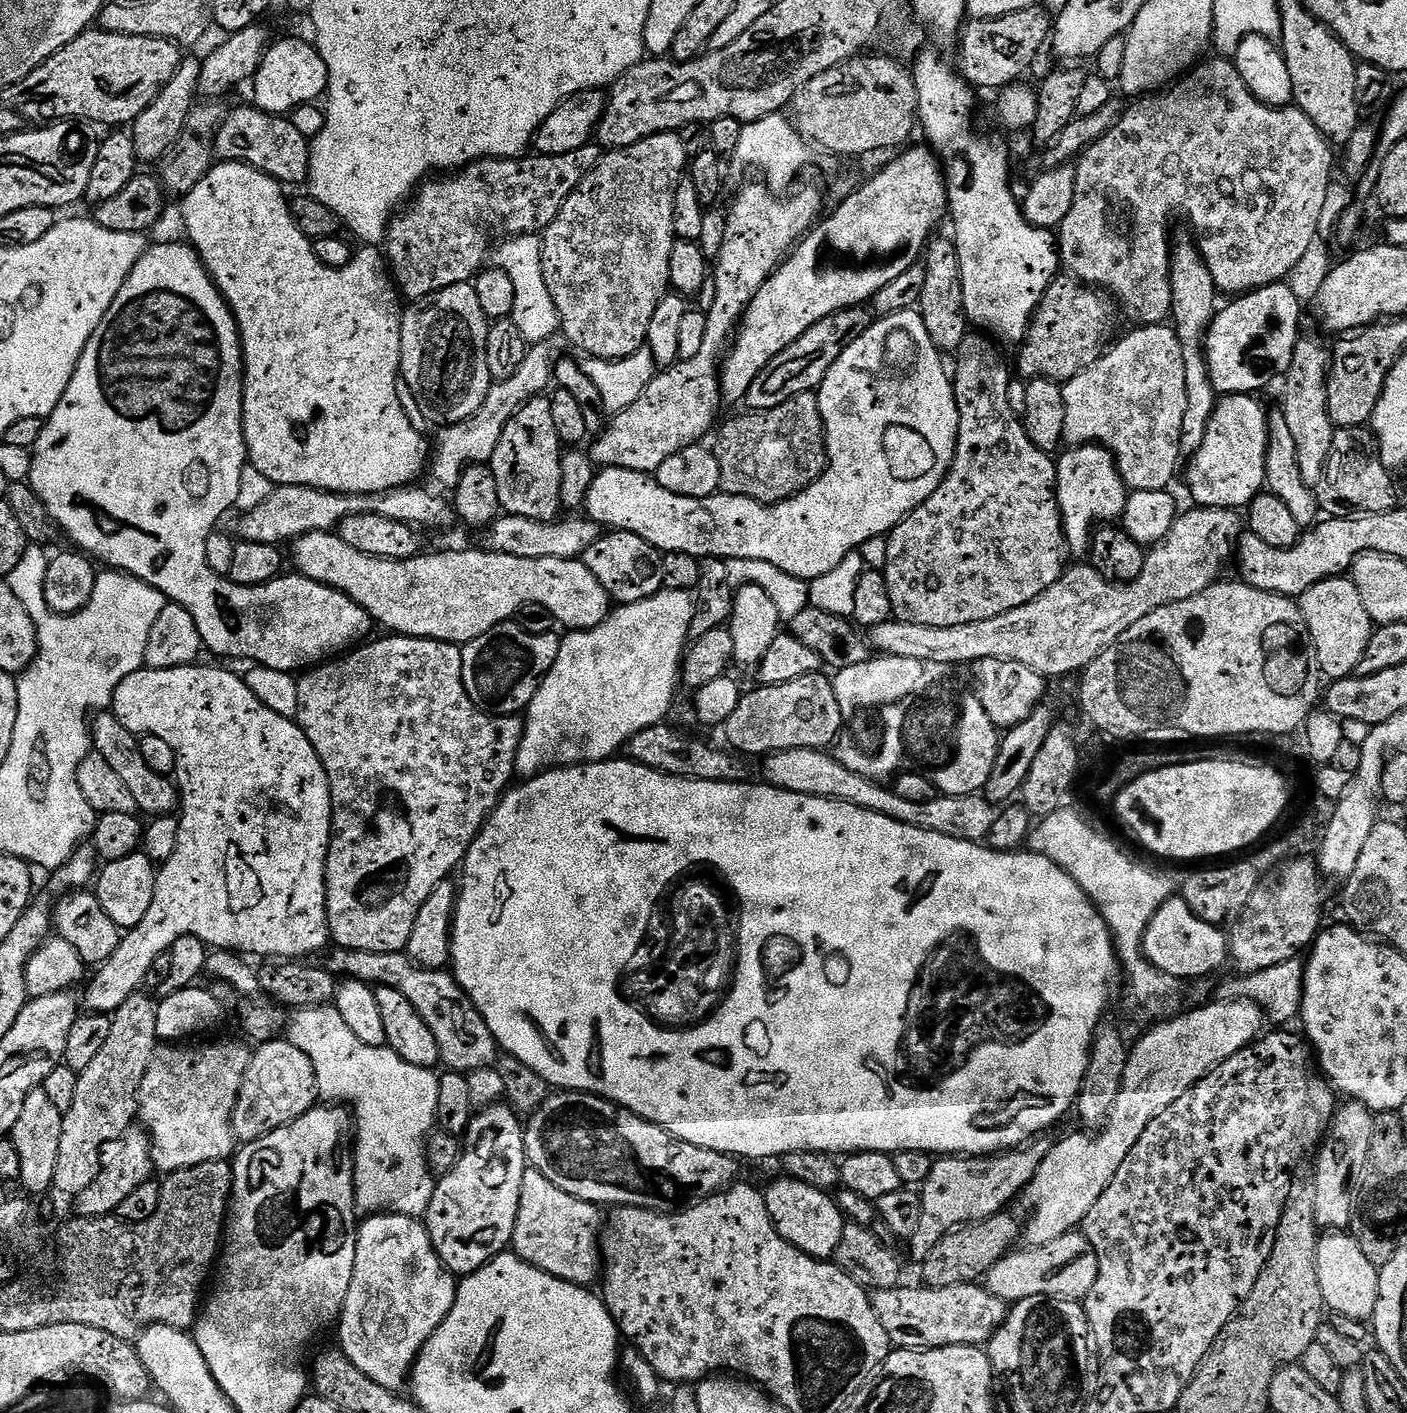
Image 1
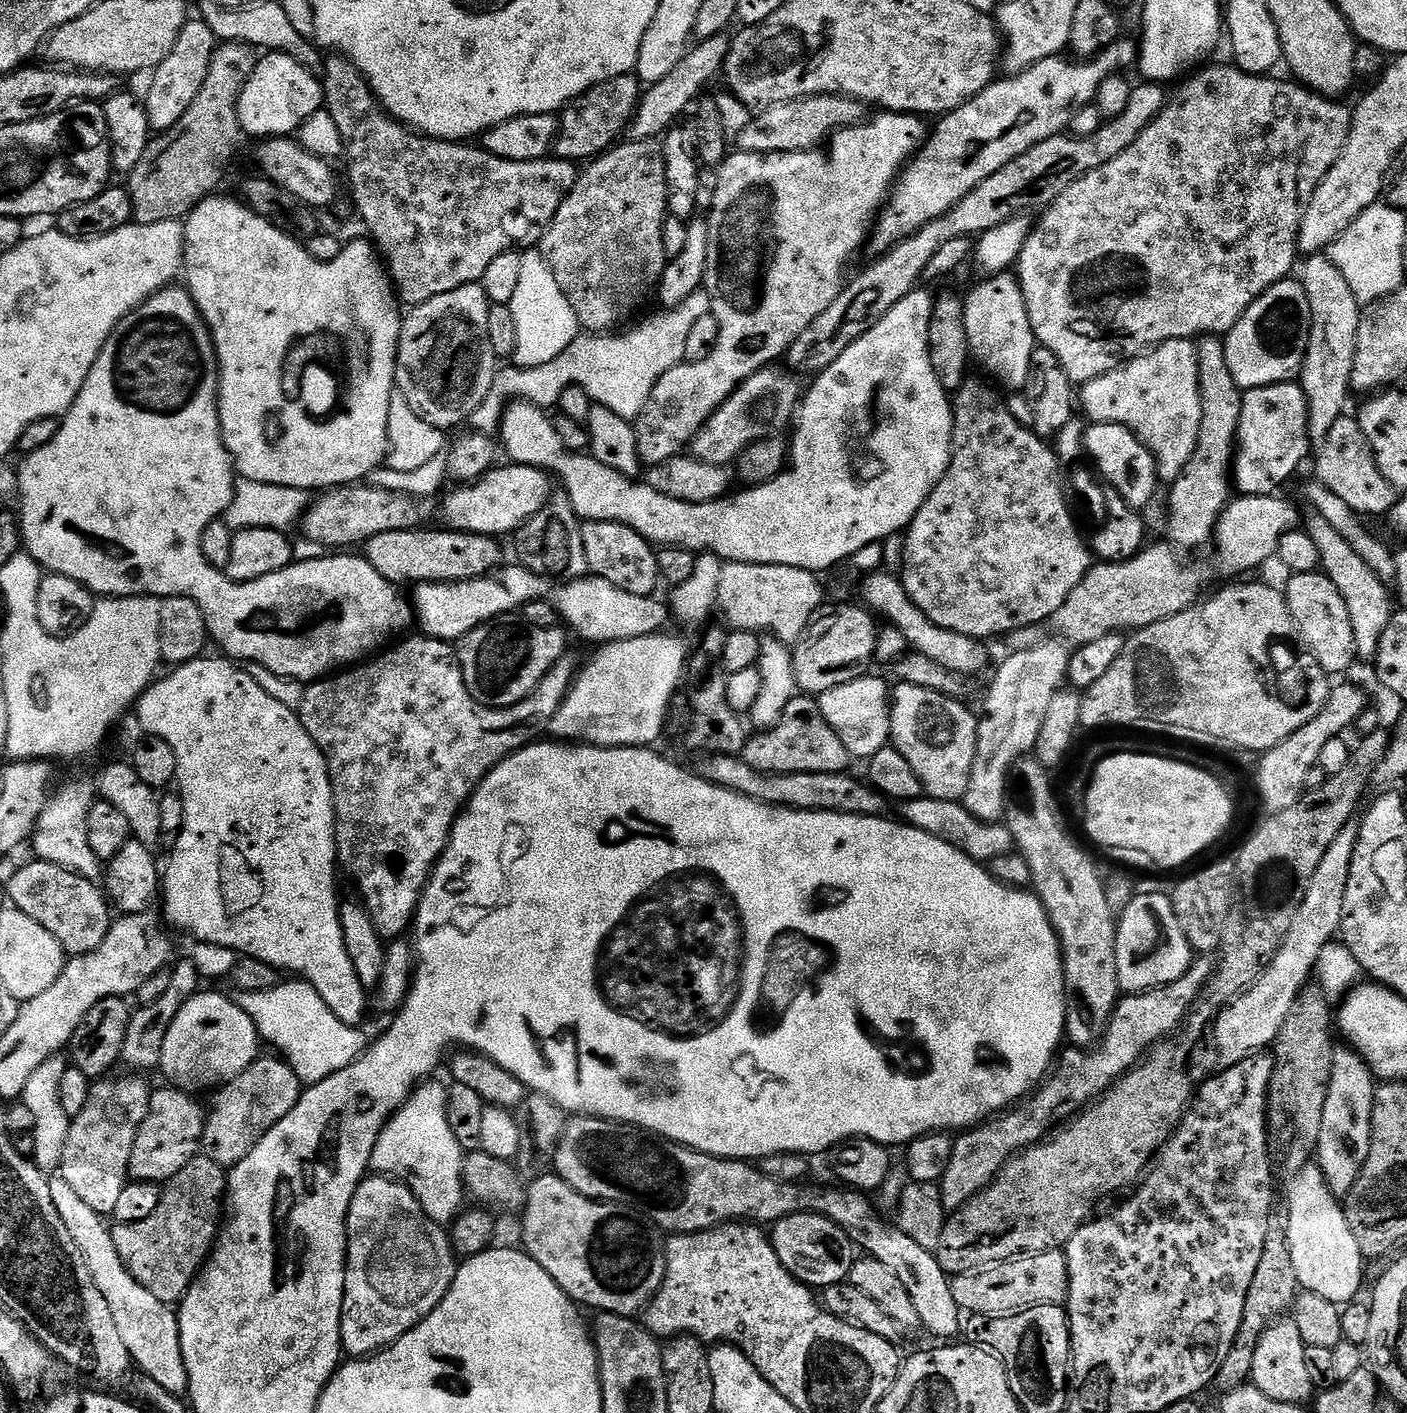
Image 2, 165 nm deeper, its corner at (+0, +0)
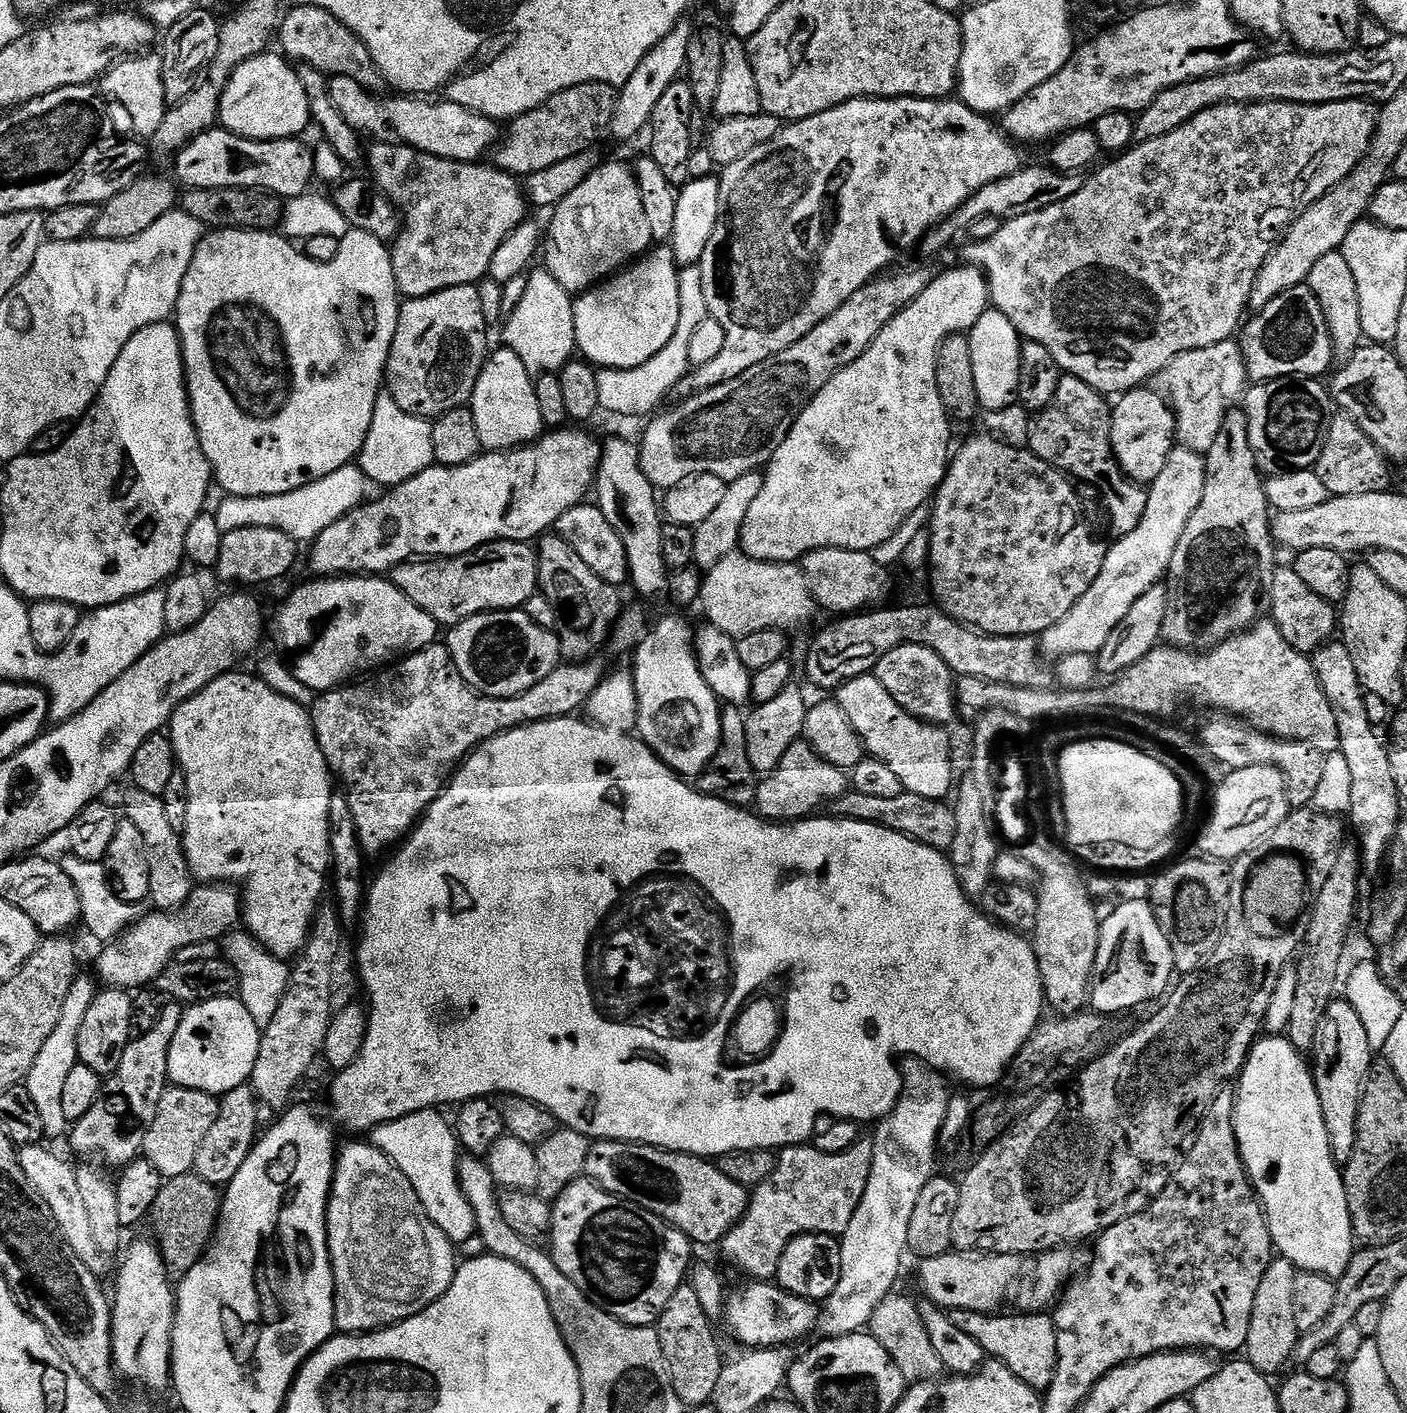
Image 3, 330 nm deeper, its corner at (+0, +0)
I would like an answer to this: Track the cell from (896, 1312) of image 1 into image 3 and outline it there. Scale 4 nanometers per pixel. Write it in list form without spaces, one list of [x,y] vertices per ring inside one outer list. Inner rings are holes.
[[[748,1282],[745,1288],[729,1295],[725,1305],[725,1321],[731,1332],[746,1348],[780,1348],[788,1342],[816,1332],[822,1319],[822,1308],[815,1300],[795,1296],[772,1282]]]

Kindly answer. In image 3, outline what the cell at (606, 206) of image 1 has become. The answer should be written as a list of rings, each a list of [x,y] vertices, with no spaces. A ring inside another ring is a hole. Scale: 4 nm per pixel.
[[[601,163],[578,190],[562,198],[551,216],[548,228],[546,224],[542,264],[544,260],[543,267],[570,294],[603,284],[609,276],[639,260],[654,244],[636,175],[627,163]]]

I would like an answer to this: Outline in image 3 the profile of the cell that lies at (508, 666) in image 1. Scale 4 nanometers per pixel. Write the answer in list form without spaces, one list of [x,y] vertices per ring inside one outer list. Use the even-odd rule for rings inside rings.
[[[522,610],[511,612],[483,612],[474,618],[466,618],[461,624],[451,625],[452,632],[446,639],[446,646],[454,658],[454,666],[458,666],[458,674],[462,674],[464,681],[482,696],[493,696],[494,698],[510,698],[530,690],[546,674],[560,667],[562,657],[560,655],[560,637],[556,632],[542,630]]]

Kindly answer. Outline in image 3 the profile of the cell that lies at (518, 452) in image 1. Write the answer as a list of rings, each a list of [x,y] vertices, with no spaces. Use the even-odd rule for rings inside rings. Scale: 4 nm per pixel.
[[[558,535],[539,537],[535,549],[540,579],[538,588],[543,596],[550,598],[550,606],[556,611],[561,657],[568,662],[593,659],[599,653],[596,651],[609,643],[610,633],[622,611],[617,585],[598,578],[598,574],[574,554],[574,546]]]

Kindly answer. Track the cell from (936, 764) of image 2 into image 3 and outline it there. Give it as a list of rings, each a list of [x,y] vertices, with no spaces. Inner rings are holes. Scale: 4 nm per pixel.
[[[875,674],[859,676],[853,680],[848,680],[835,689],[834,699],[845,711],[846,718],[849,719],[850,726],[860,736],[863,744],[863,751],[867,755],[878,758],[878,762],[886,762],[890,770],[902,782],[905,792],[918,794],[918,798],[930,798],[931,800],[947,801],[954,792],[954,780],[952,784],[952,740],[947,736],[945,729],[939,724],[928,724],[924,720],[914,718],[878,682]]]

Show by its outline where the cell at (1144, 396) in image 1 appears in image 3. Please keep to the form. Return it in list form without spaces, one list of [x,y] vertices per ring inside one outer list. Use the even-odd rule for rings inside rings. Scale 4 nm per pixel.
[[[1231,339],[1218,342],[1214,346],[1202,346],[1198,350],[1186,350],[1164,367],[1158,377],[1158,384],[1161,389],[1168,388],[1164,390],[1168,403],[1172,405],[1172,411],[1176,414],[1176,434],[1179,443],[1195,452],[1207,454],[1210,446],[1214,446],[1214,442],[1218,439],[1218,430],[1222,430],[1226,414],[1231,408],[1237,407],[1238,401],[1249,387],[1250,377],[1244,361],[1243,347],[1235,339]]]

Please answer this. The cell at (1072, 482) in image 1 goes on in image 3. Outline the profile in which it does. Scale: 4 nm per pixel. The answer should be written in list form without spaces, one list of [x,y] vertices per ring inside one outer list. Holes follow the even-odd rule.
[[[1141,386],[1139,388],[1131,388],[1129,392],[1123,393],[1117,399],[1120,401],[1115,401],[1112,404],[1112,425],[1110,426],[1112,449],[1116,455],[1117,462],[1120,464],[1120,469],[1130,479],[1145,486],[1150,486],[1154,482],[1154,478],[1158,478],[1158,474],[1162,474],[1162,469],[1166,466],[1166,458],[1170,458],[1173,447],[1178,440],[1176,414],[1172,411],[1172,405],[1168,403],[1167,395],[1161,394],[1155,387],[1153,388],[1152,386]]]

